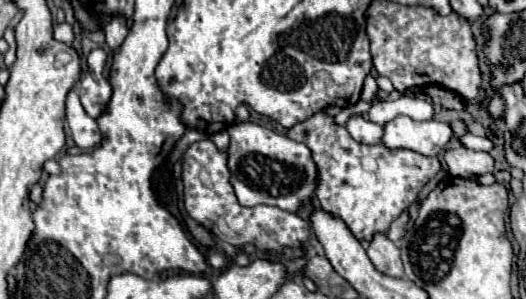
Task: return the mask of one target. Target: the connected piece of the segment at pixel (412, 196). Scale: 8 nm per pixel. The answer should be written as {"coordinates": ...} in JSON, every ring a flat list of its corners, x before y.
{"coordinates":[[325,110,295,124,285,134,311,148,311,156,319,168,319,184,315,188,317,200,321,208,345,220,357,240,369,242,375,232,387,232,389,224,417,200,421,188,441,170,437,158,413,150,389,150,381,144,359,144,345,126,337,126,333,116]]}

